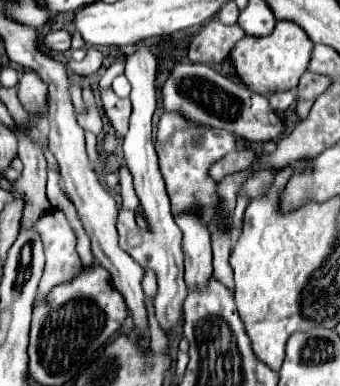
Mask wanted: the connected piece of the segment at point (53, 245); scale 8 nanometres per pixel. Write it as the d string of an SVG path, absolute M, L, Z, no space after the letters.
M47 211L39 221L35 221L33 229L39 233L45 245L46 257L43 276L33 303L37 305L37 301L43 301L47 297L49 289L61 285L63 281L71 281L73 275L77 275L83 269L83 265L75 251L75 231L61 211Z

